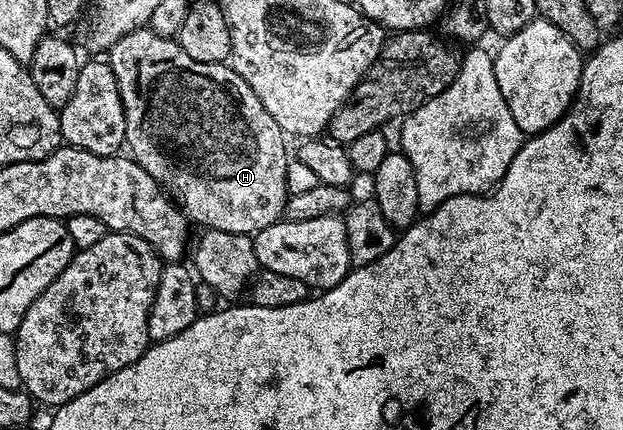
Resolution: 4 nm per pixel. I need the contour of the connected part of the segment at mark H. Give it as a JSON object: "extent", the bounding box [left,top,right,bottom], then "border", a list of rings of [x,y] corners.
{"extent":[108,26,288,237],"border":[[[149,26],[120,37],[109,49],[108,62],[116,73],[124,105],[129,154],[168,192],[191,224],[253,237],[282,219],[288,198],[284,185],[288,139],[240,73],[226,63],[205,63],[188,57],[177,38],[158,35]]]}

